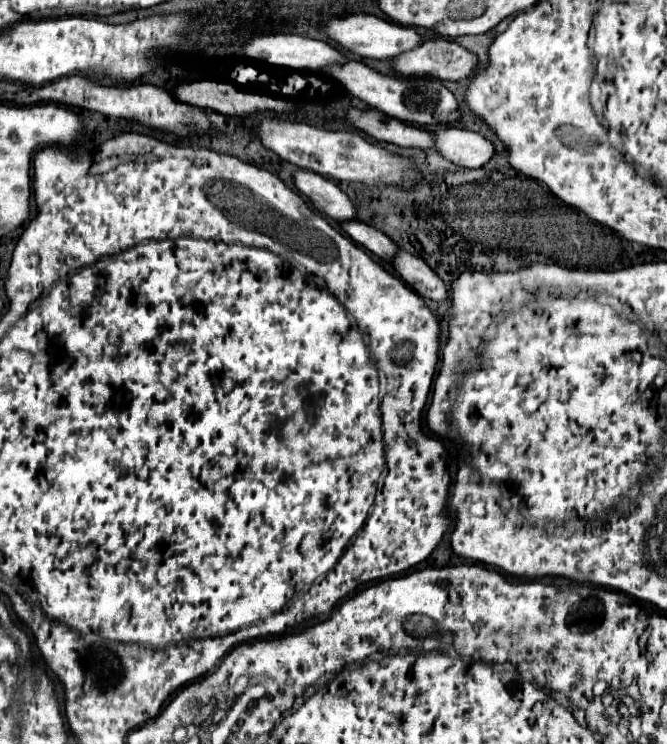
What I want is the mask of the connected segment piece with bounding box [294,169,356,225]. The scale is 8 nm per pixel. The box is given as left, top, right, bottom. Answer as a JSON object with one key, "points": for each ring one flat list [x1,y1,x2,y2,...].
{"points":[[298,169,294,173,296,187,310,199,310,203,322,213,334,219,342,225,342,221,354,221,356,219,356,207,348,199,346,193,342,193,330,179,316,175,312,171]]}

